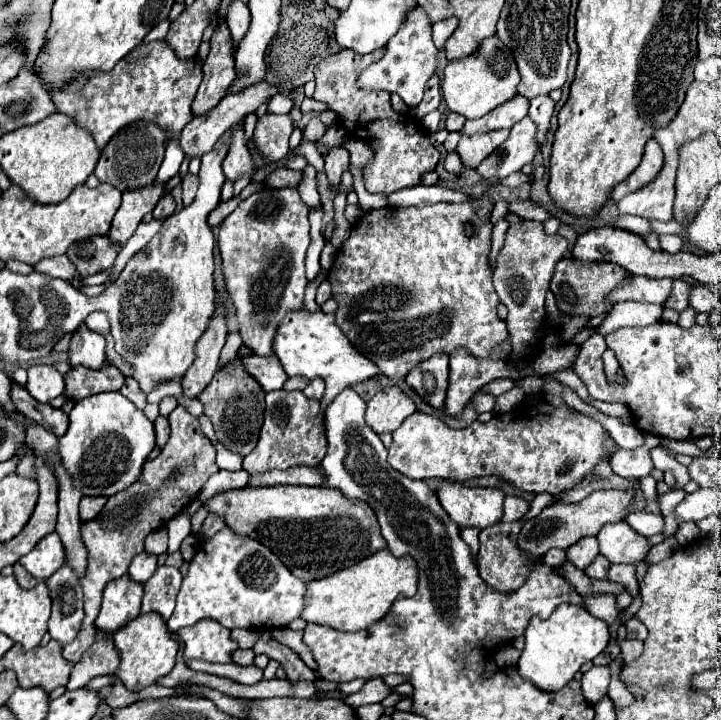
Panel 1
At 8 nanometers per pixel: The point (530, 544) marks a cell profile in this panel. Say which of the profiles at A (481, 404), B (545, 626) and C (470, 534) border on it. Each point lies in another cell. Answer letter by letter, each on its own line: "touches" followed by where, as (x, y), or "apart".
A: apart
B: apart
C: apart

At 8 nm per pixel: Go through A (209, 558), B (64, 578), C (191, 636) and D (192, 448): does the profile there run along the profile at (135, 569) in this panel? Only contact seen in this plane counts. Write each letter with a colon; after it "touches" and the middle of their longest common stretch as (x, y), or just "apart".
A: apart
B: apart
C: apart
D: touches (131, 560)

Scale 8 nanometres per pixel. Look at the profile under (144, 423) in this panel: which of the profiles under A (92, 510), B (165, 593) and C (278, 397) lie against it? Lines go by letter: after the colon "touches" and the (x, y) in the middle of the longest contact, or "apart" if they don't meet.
A: touches (95, 496)
B: apart
C: apart

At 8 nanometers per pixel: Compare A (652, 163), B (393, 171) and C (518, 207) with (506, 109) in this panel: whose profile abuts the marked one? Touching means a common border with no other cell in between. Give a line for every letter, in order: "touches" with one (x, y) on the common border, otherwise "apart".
A: apart
B: apart
C: apart

